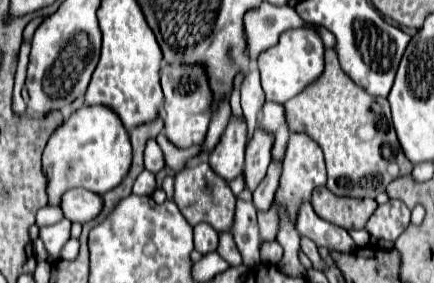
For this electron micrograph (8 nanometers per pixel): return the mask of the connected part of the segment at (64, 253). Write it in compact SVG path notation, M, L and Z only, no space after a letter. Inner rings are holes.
M70 238L60 250L60 258L62 260L72 260L76 256L78 256L78 238Z

